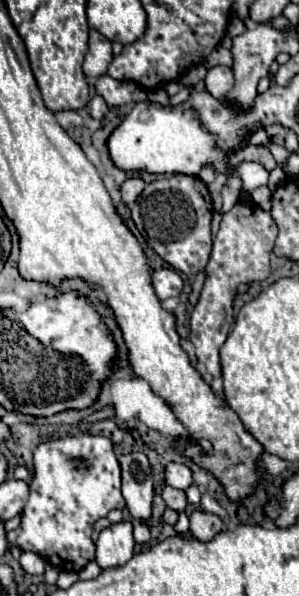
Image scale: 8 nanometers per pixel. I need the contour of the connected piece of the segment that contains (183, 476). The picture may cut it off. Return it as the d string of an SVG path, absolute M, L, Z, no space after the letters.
M168 462L164 468L164 480L168 486L186 490L192 484L192 472L186 464L178 464L178 462Z

